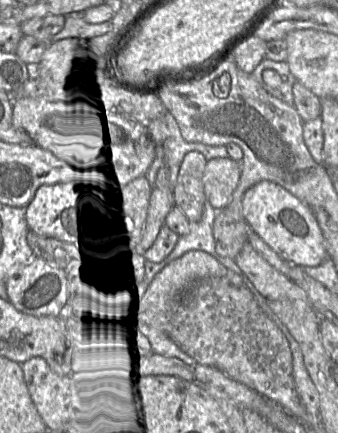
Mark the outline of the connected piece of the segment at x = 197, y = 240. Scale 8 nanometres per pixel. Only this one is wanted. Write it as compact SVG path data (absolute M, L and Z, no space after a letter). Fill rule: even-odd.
M205 201L201 219L197 222L190 222L188 234L178 237L178 242L169 255L170 259L180 257L189 250L203 249L204 252L213 256L224 267L240 276L247 288L255 288L232 258L221 256L216 252L212 234L214 217L215 209Z

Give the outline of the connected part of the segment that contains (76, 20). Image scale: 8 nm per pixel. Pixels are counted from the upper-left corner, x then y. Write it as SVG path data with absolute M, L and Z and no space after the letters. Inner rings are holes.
M73 12L65 16L63 29L52 37L52 43L64 39L76 39L83 42L100 37L111 30L111 21L90 24L83 16L84 12Z

